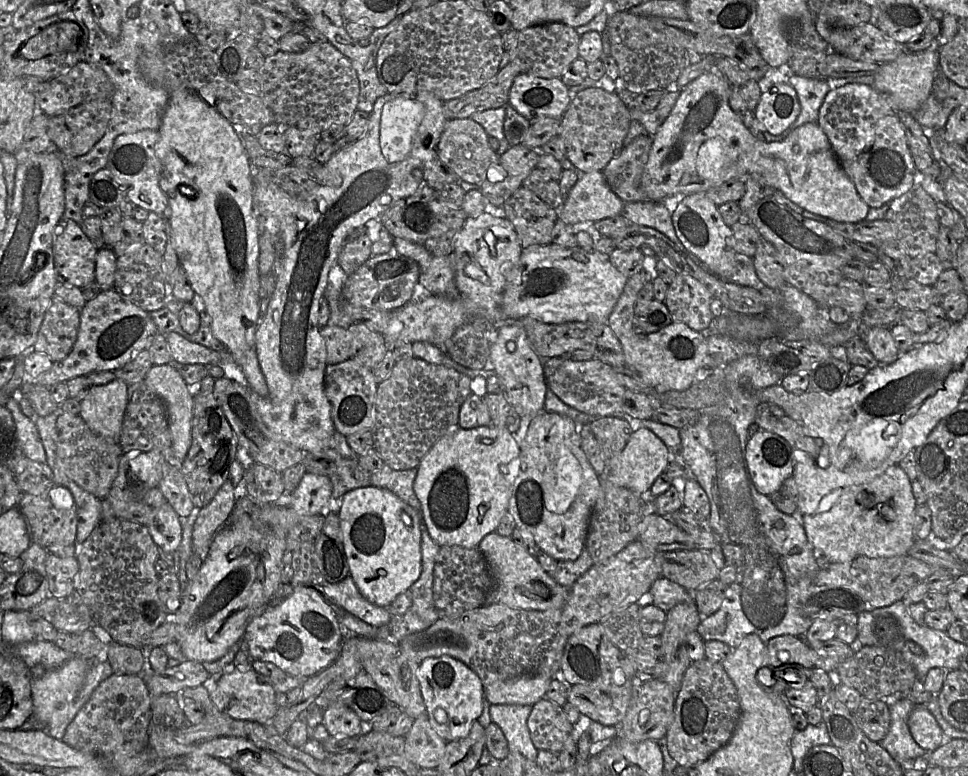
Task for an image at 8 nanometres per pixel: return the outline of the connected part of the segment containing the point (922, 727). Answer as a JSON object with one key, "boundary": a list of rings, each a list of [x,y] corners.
{"boundary":[[[926,706],[913,709],[908,726],[914,741],[927,752],[936,750],[947,738]]]}

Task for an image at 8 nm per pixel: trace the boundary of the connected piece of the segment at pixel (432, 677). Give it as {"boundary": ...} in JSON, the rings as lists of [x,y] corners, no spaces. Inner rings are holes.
{"boundary":[[[441,656],[422,661],[416,675],[429,722],[439,736],[447,743],[468,736],[483,708],[484,686],[477,674],[460,660]],[[437,709],[443,709],[446,712],[445,723],[436,720]]]}

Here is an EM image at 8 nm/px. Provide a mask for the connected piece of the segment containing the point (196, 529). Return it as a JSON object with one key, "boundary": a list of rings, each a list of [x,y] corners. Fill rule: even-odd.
{"boundary":[[[227,479],[211,502],[198,511],[193,525],[192,551],[203,560],[212,539],[228,522],[236,503],[235,486]]]}

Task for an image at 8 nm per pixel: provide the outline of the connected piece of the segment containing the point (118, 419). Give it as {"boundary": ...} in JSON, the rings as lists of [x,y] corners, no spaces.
{"boundary":[[[115,379],[105,385],[92,385],[80,400],[79,416],[95,433],[111,438],[118,442],[128,402],[128,384]]]}

